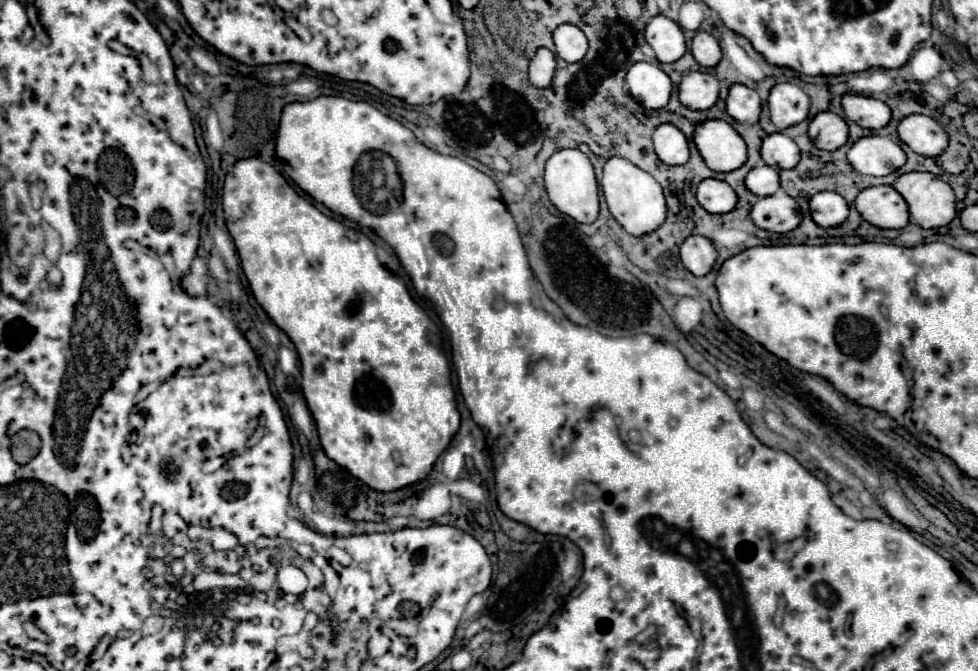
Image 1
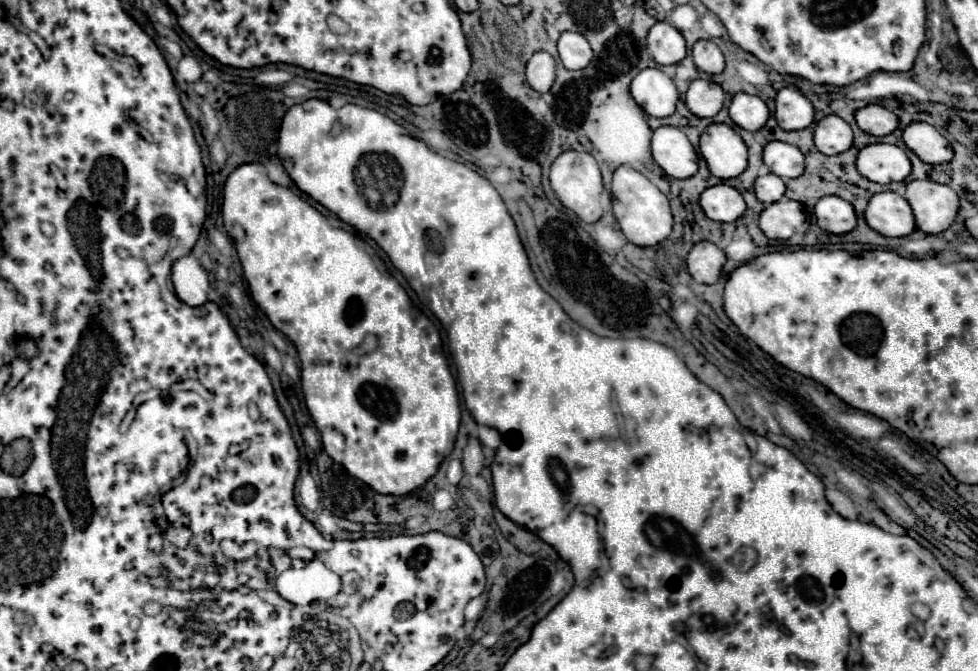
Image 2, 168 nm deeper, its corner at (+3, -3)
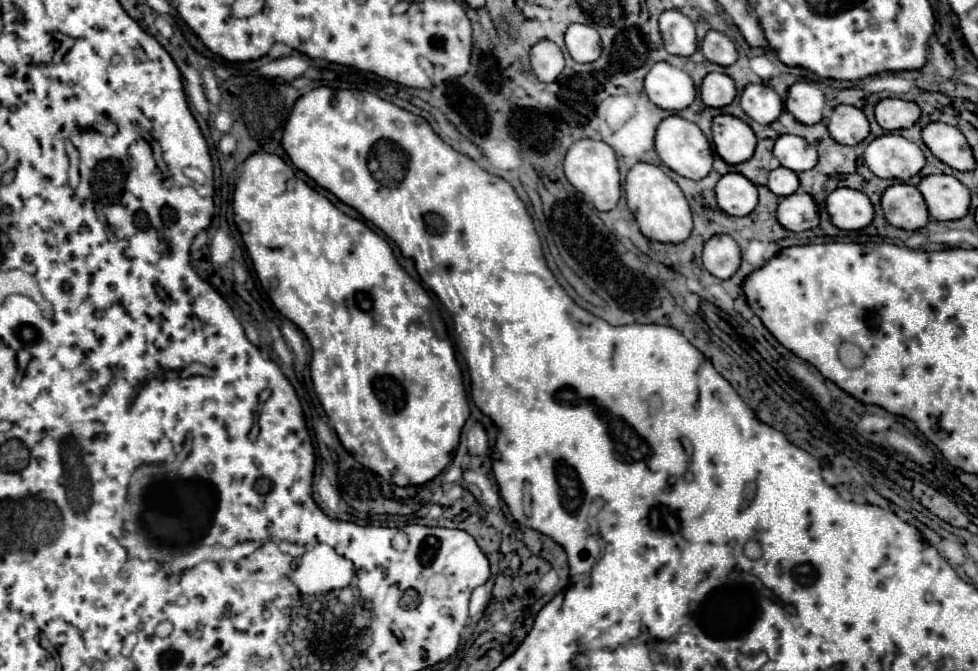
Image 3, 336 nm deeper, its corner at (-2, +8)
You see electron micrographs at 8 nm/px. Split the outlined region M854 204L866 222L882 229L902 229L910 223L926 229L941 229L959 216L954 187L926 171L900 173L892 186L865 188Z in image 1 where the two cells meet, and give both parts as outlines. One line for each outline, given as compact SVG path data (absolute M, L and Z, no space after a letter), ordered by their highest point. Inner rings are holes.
M930 172L900 173L892 186L905 198L912 224L926 229L941 229L948 227L948 224L959 216L954 187Z
M872 186L857 195L856 209L866 222L882 229L902 229L910 224L905 198L893 186Z

